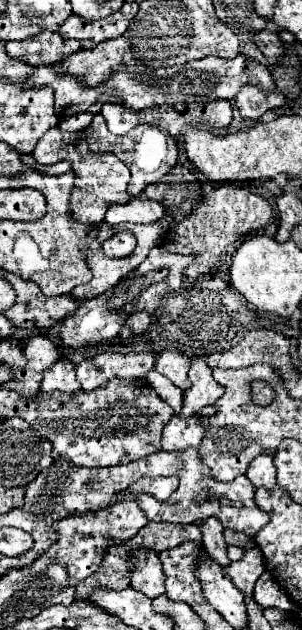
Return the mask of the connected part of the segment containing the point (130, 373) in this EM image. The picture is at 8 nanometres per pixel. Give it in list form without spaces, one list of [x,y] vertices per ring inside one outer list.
[[[98,353],[76,365],[76,377],[84,391],[96,389],[102,383],[120,377],[120,379],[144,379],[148,371],[154,369],[156,355],[142,353]]]

